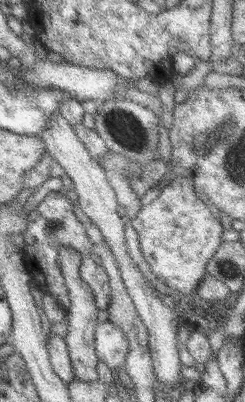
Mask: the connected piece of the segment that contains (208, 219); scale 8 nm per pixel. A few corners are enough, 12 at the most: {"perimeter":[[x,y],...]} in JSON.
{"perimeter":[[172,180],[130,221],[152,276],[196,297],[222,226]]}

